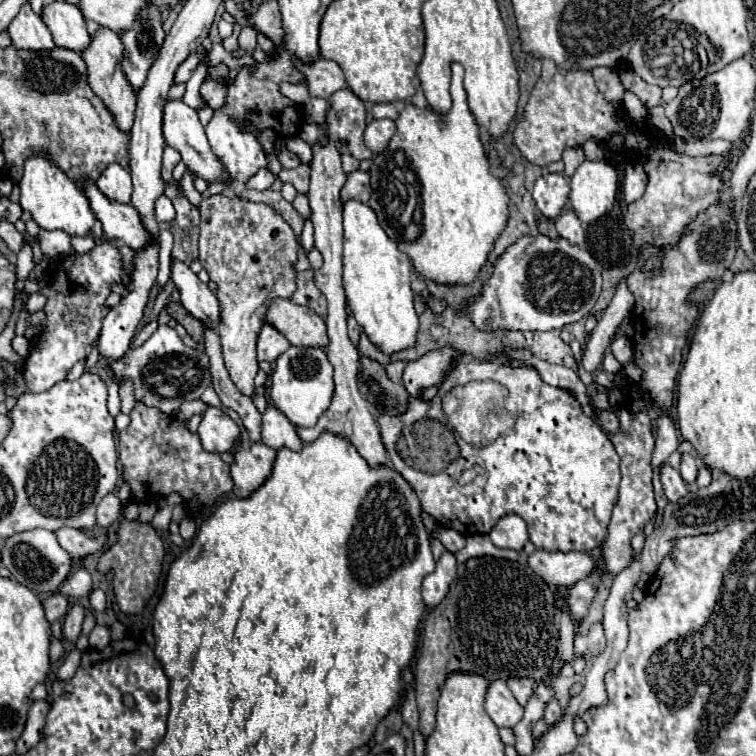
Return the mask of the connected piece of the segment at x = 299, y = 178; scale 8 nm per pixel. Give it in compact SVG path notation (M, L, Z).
M300 165L298 169L282 169L278 173L282 183L290 183L296 187L298 193L306 195L308 193L308 177L310 177L310 167L308 165Z

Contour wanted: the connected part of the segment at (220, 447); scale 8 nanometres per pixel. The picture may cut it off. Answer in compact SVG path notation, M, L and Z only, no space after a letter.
M208 407L202 413L202 421L198 425L198 437L202 447L210 453L232 451L236 439L240 437L240 427L218 407Z

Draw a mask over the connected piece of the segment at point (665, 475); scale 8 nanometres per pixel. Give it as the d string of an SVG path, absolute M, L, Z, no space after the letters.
M664 463L660 467L660 481L662 481L664 493L670 501L678 501L680 497L684 497L688 493L688 485L684 483L682 475L676 469L672 469L668 463Z

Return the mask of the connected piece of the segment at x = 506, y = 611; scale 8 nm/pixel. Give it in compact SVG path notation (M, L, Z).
M494 557L468 559L458 565L458 577L446 595L446 599L426 617L422 653L416 661L416 701L420 711L420 731L428 737L434 731L436 703L440 697L440 687L446 681L446 673L474 673L488 681L510 679L510 677L530 677L544 681L556 675L556 651L558 651L558 627L556 627L556 597L554 591L536 575L526 563L504 561Z

